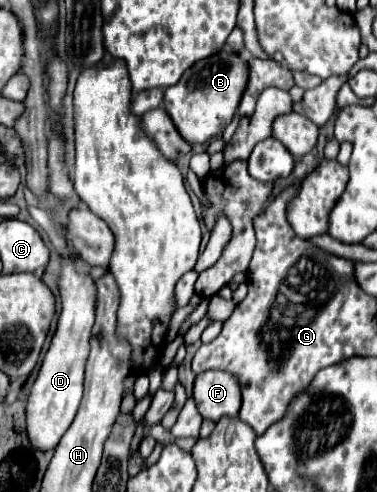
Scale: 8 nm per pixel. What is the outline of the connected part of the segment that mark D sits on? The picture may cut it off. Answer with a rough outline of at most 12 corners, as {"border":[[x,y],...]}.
{"border":[[63,261],[61,315],[25,409],[55,449],[83,393],[93,279]]}

